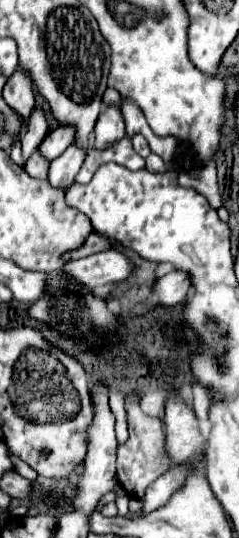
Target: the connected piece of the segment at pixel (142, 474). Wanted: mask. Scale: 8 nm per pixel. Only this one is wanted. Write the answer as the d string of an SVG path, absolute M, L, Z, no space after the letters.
M137 393L125 395L125 411L127 411L129 439L117 449L117 479L119 479L119 485L127 491L127 495L141 499L141 495L145 493L145 487L153 479L157 479L157 475L163 475L169 469L169 459L163 451L163 441L165 441L163 423L157 417L151 417L141 411Z

